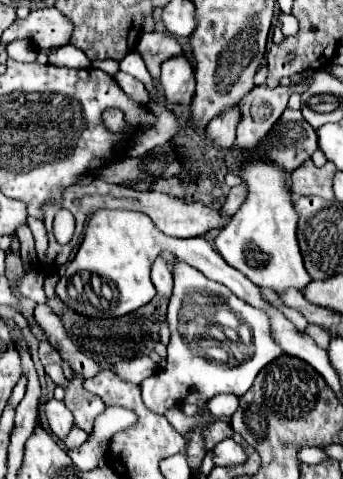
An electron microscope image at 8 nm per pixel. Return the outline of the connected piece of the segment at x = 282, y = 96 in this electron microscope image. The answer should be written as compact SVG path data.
M307 78L298 84L289 86L257 86L251 90L251 96L245 96L239 102L241 108L241 122L237 126L237 146L243 150L255 150L259 142L267 136L273 122L279 120L283 114L287 100L291 94L304 93L309 87L310 79Z

